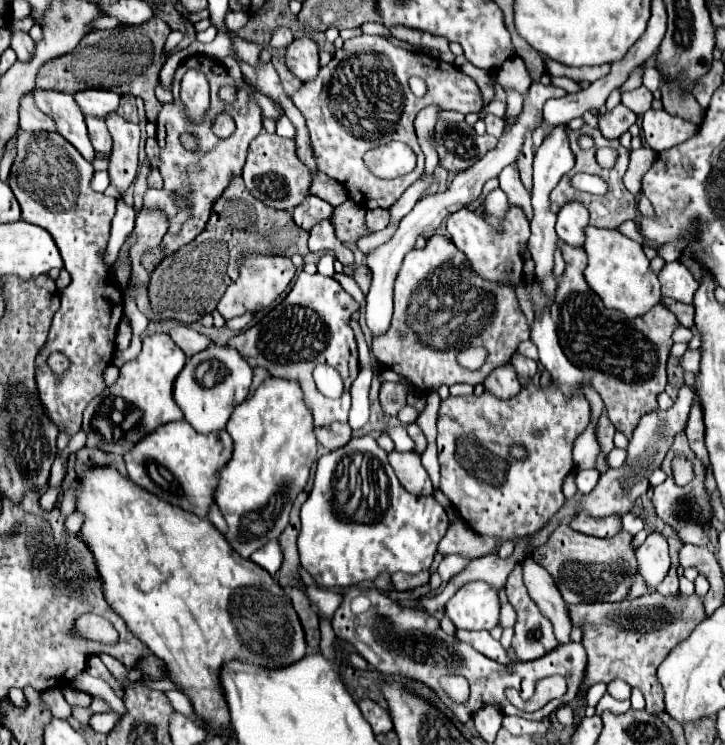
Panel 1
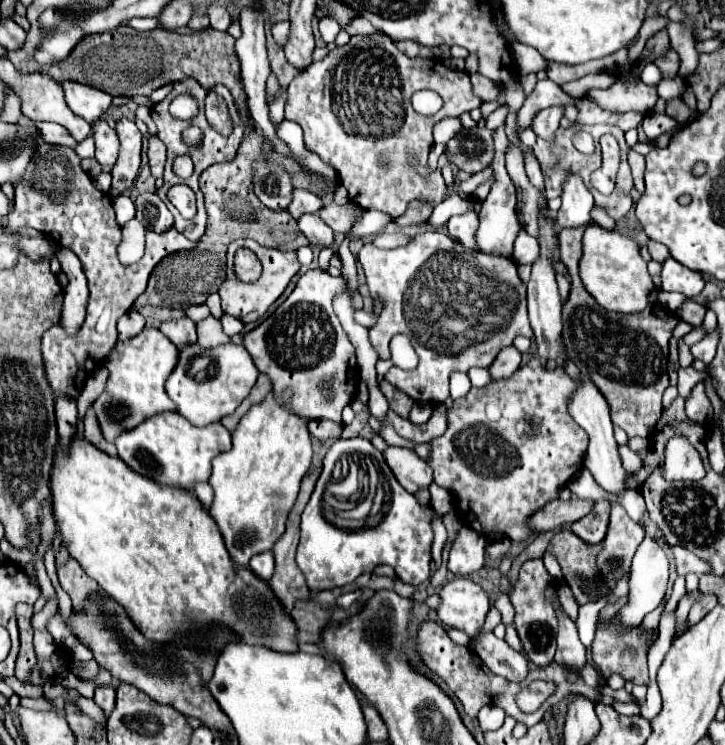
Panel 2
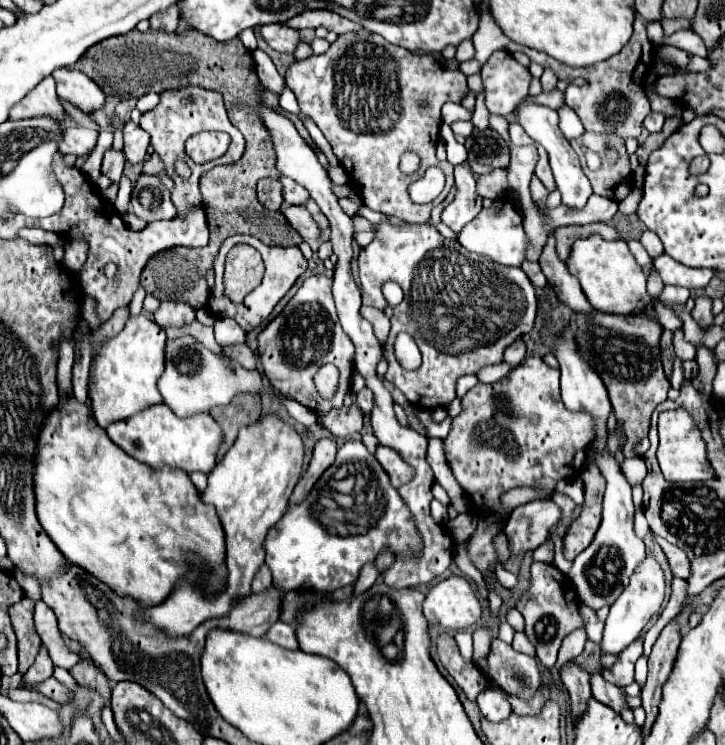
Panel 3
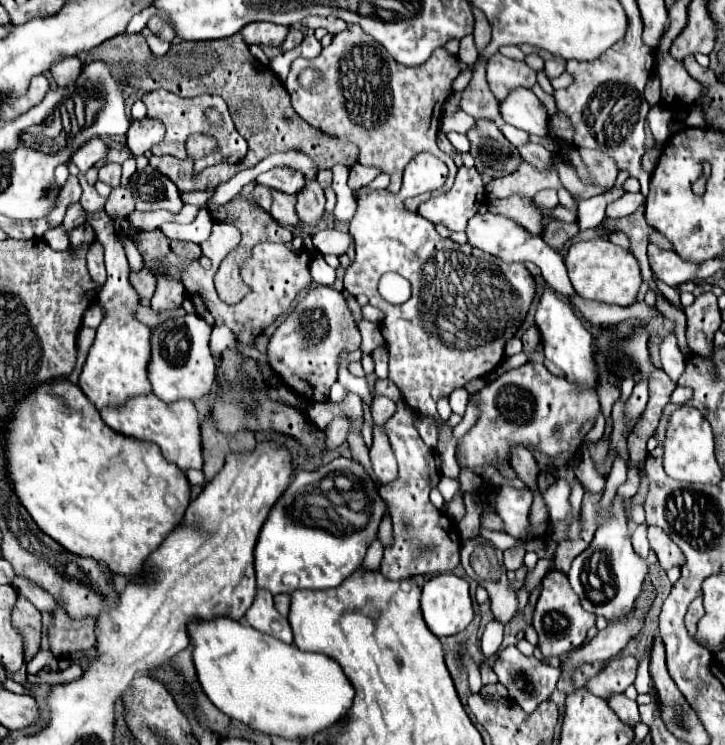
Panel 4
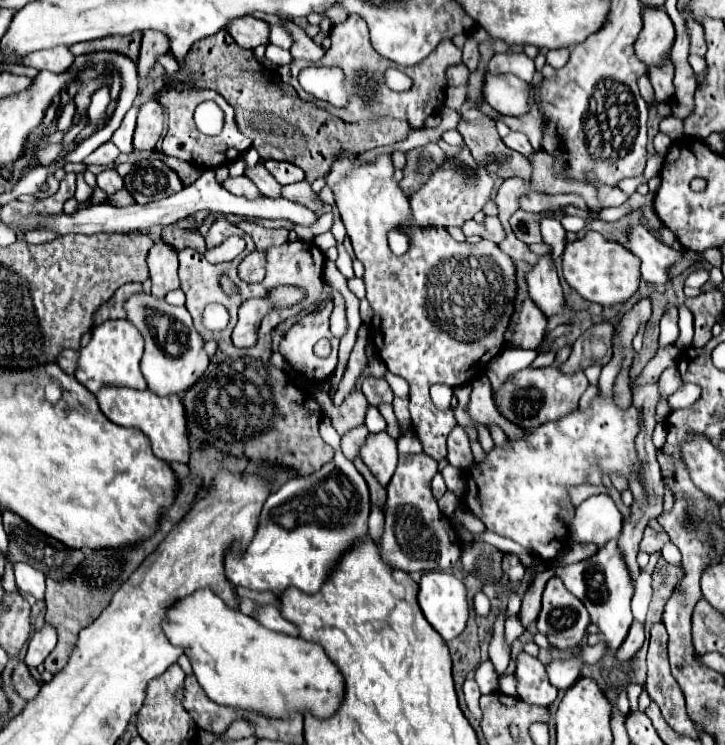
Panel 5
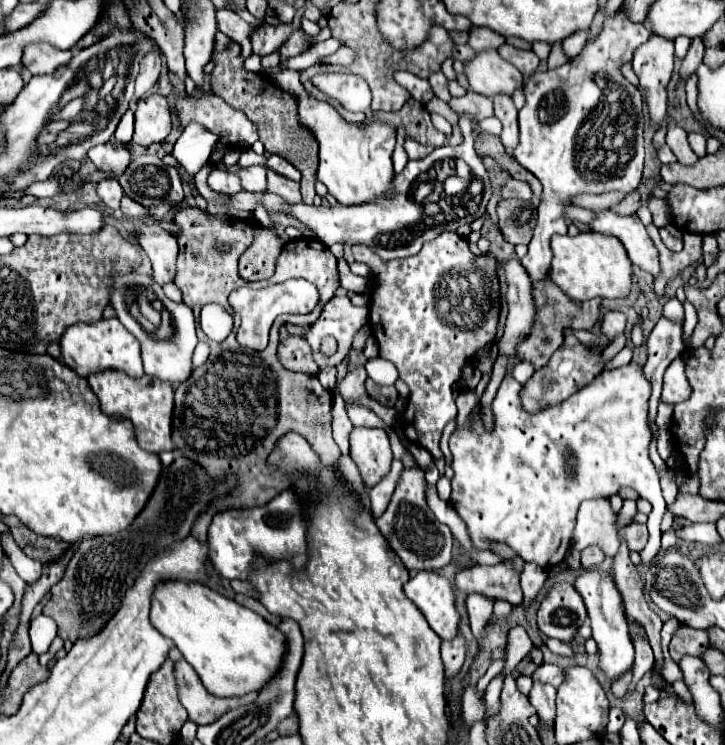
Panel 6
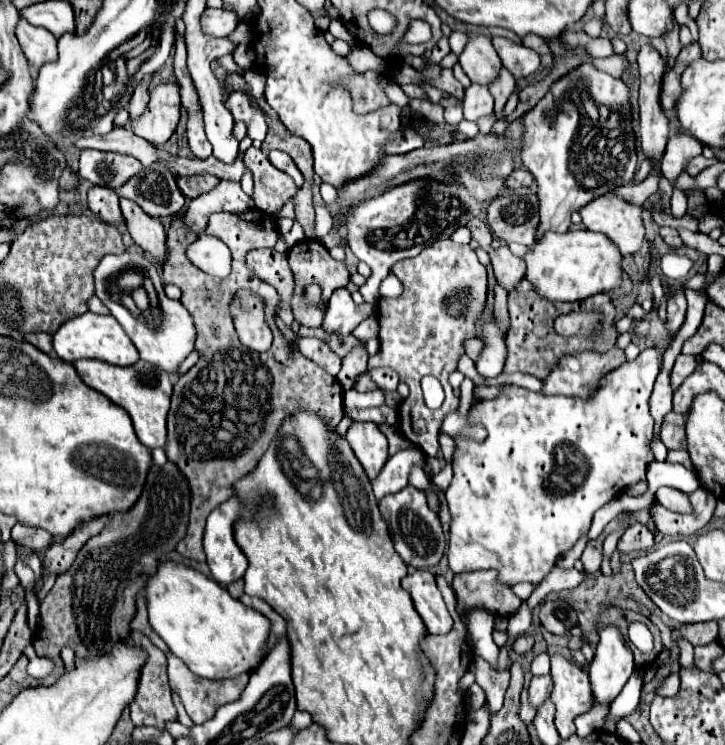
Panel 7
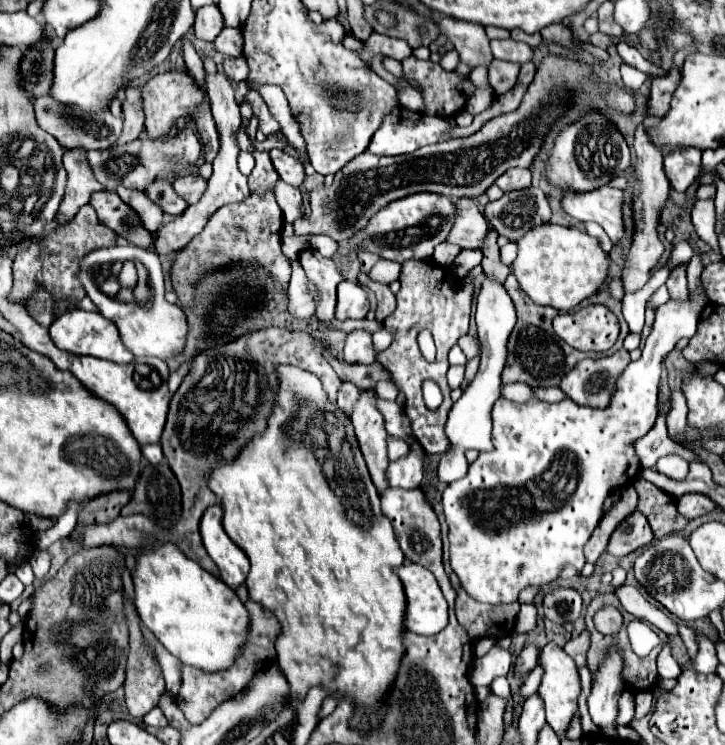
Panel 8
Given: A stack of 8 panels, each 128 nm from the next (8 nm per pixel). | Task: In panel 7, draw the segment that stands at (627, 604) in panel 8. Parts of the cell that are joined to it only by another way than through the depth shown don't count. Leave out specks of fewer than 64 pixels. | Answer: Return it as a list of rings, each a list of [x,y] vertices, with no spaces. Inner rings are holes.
[[[680,640],[680,668],[686,668],[686,666],[694,666],[694,648],[690,642],[686,640]]]

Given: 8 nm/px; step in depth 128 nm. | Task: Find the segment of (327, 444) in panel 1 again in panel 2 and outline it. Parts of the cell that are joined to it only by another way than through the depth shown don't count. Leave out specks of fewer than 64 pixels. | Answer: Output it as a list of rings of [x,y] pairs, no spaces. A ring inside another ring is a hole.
[[[310,420],[308,428],[310,428],[312,436],[316,436],[320,442],[324,442],[328,438],[340,438],[344,424],[340,424],[340,422],[336,424],[336,422],[330,422],[330,420]]]

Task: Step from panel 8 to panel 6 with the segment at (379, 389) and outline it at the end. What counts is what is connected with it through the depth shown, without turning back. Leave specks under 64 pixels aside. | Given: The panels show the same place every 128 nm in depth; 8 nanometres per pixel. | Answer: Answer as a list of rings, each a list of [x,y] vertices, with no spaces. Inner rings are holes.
[[[376,356],[366,362],[366,372],[376,384],[394,384],[398,378],[398,370],[394,368],[392,362],[386,362],[384,358]]]

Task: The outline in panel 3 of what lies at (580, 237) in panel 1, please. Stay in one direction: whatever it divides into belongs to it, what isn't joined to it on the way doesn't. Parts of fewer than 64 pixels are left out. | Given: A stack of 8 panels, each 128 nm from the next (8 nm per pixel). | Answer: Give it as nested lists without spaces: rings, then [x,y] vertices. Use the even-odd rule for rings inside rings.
[[[524,102],[520,106],[520,112],[518,112],[516,118],[522,124],[522,128],[526,130],[526,134],[534,142],[542,144],[548,150],[548,154],[550,154],[550,166],[552,166],[552,172],[554,172],[554,180],[556,180],[556,186],[558,186],[558,190],[562,194],[562,204],[568,206],[568,208],[572,208],[572,210],[584,208],[586,202],[588,202],[588,198],[592,196],[592,186],[590,186],[586,174],[580,168],[576,152],[572,150],[572,146],[568,144],[568,140],[564,138],[564,134],[558,128],[558,112],[552,110],[552,108],[548,108],[548,106]]]

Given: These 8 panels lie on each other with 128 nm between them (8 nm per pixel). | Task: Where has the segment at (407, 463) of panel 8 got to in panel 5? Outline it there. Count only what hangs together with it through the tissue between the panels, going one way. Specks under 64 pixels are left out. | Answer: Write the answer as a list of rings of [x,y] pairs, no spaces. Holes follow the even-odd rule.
[[[411,431],[404,433],[397,439],[397,449],[399,455],[417,454],[423,451],[419,439]],[[372,506],[372,512],[370,512],[370,520],[368,520],[368,526],[370,526],[370,538],[380,544],[380,538],[382,538],[382,530],[384,530],[384,514]]]

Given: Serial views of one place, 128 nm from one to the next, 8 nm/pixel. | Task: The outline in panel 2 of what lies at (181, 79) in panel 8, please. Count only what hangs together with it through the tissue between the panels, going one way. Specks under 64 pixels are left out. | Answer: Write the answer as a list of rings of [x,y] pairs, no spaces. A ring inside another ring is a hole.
[[[128,118],[116,122],[116,134],[120,138],[120,156],[112,168],[112,188],[126,192],[134,186],[134,180],[140,170],[142,134]]]

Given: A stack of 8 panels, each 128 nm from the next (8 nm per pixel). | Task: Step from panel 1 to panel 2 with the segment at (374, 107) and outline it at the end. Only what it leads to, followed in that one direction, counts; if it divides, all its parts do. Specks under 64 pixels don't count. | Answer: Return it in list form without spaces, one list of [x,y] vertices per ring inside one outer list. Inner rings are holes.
[[[370,34],[370,36],[352,36],[350,42],[348,42],[346,46],[338,46],[338,48],[334,48],[324,60],[320,60],[320,62],[312,62],[312,66],[310,66],[308,70],[300,72],[300,74],[290,82],[290,86],[288,86],[286,118],[288,118],[288,120],[294,120],[294,122],[298,122],[298,124],[302,126],[306,148],[308,148],[310,152],[316,152],[316,154],[322,158],[322,162],[326,162],[328,166],[332,166],[332,168],[336,170],[336,176],[338,176],[340,184],[348,190],[350,202],[358,204],[358,206],[364,208],[364,210],[382,210],[382,212],[388,212],[390,216],[396,218],[396,216],[402,216],[402,214],[406,212],[410,200],[414,200],[414,198],[422,198],[422,200],[430,200],[430,202],[438,204],[438,202],[442,202],[442,196],[444,196],[444,190],[446,190],[446,184],[444,184],[444,178],[440,176],[440,172],[432,174],[432,180],[424,180],[424,178],[418,176],[416,168],[408,164],[408,156],[410,156],[410,154],[416,154],[416,156],[418,156],[418,164],[420,164],[420,166],[426,166],[430,146],[434,144],[434,142],[432,142],[432,126],[434,126],[438,120],[446,118],[446,116],[460,116],[462,112],[470,112],[470,110],[480,108],[480,106],[482,106],[482,98],[474,96],[474,92],[472,92],[472,84],[470,84],[470,76],[468,76],[466,70],[452,70],[452,68],[448,68],[448,66],[444,66],[442,62],[432,60],[432,58],[408,58],[406,54],[402,54],[402,52],[392,44],[392,40],[390,40],[388,36],[382,36],[382,34]],[[424,88],[434,90],[434,92],[440,94],[440,98],[444,100],[442,110],[438,110],[438,112],[432,114],[432,116],[420,116],[420,114],[412,108],[412,104],[410,104],[412,94],[418,92],[418,90],[424,90]],[[380,154],[384,154],[384,156],[388,158],[388,166],[386,166],[386,168],[380,166],[380,162],[378,162],[378,156],[380,156]]]

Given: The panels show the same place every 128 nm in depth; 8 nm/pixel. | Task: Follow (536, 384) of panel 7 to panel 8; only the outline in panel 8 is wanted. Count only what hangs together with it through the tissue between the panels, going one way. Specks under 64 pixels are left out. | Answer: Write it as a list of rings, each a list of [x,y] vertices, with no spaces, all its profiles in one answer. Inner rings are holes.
[[[534,386],[532,392],[534,392],[534,396],[536,396],[538,400],[546,400],[546,402],[558,402],[560,398],[562,398],[562,400],[566,398],[564,392],[560,392],[560,388],[552,388],[552,386],[548,386],[548,388]]]

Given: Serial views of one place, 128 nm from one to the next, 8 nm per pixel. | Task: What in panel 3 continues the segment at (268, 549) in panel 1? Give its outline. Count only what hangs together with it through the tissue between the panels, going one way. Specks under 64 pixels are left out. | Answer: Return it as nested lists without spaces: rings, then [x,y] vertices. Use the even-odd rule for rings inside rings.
[[[262,564],[262,566],[260,566],[260,570],[258,570],[258,574],[254,576],[254,582],[252,582],[252,592],[262,592],[262,590],[266,590],[266,588],[270,586],[270,582],[272,582],[270,568],[268,568],[266,564]]]

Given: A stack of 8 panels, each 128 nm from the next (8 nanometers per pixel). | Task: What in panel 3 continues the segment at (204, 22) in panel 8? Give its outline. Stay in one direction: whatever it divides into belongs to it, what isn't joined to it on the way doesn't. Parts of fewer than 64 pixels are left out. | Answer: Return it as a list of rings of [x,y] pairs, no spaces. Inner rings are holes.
[[[281,23],[263,25],[262,36],[274,50],[284,54],[294,54],[300,42],[300,30],[288,28],[286,24]]]

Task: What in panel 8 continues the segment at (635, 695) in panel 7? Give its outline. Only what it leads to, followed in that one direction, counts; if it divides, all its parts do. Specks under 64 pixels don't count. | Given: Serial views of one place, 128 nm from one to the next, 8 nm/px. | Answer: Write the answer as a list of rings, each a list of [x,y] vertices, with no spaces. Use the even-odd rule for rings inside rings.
[[[626,688],[626,690],[620,694],[618,706],[620,706],[618,724],[620,724],[620,726],[630,724],[630,720],[634,718],[634,692],[630,692],[630,688]]]

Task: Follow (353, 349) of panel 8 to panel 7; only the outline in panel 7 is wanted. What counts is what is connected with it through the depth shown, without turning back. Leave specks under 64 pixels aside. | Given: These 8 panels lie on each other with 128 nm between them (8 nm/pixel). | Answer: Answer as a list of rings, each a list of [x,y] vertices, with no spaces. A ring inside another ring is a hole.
[[[364,344],[356,346],[356,348],[342,360],[342,370],[340,370],[340,374],[338,374],[336,378],[338,378],[338,382],[340,382],[340,386],[342,386],[344,390],[350,390],[350,388],[354,386],[356,378],[366,372],[366,362],[368,362],[368,354],[366,354],[366,350],[364,350]]]

